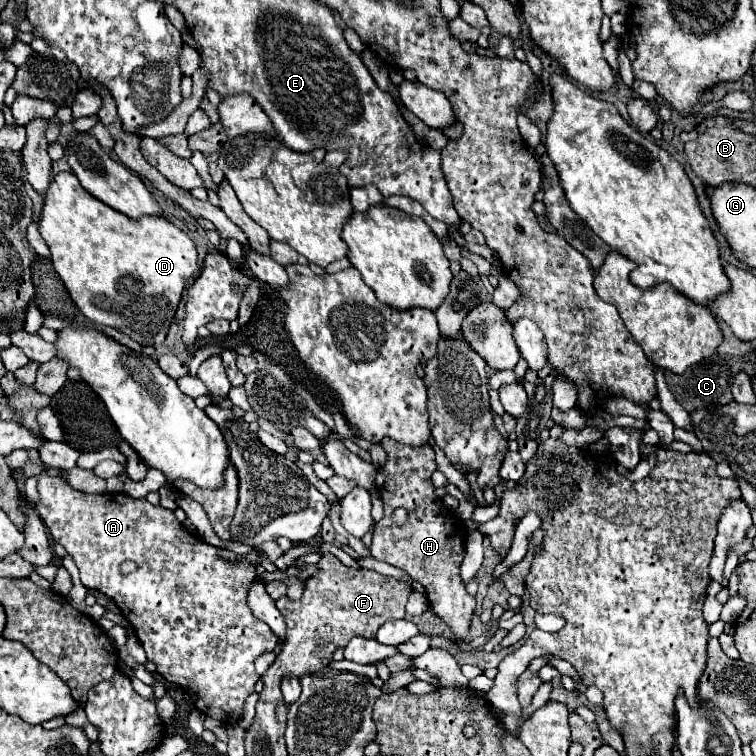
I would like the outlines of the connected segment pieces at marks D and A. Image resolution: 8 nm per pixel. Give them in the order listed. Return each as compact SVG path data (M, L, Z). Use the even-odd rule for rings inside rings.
M58 173L50 183L38 231L52 253L52 265L82 315L114 327L140 345L164 343L182 291L198 271L192 239L164 217L132 221L92 199L74 173Z
M40 473L38 493L40 493L40 505L36 505L38 515L40 515L40 519L44 521L44 525L48 527L52 539L58 541L60 545L64 545L64 549L72 555L74 563L76 563L78 569L80 569L80 581L82 581L82 585L84 585L84 587L90 587L90 589L100 589L104 595L108 595L108 597L120 607L120 611L126 615L126 619L128 619L128 621L132 623L132 627L136 629L136 635L138 635L138 639L140 639L140 643L142 643L142 647L144 647L144 651L146 651L146 655L148 655L148 661L158 667L156 671L158 671L166 681L170 681L170 683L180 685L182 689L186 689L194 699L196 699L196 695L198 695L198 701L194 701L194 705L196 705L196 709L202 711L204 715L208 715L208 717L212 717L212 719L216 719L216 721L220 721L220 723L224 723L224 725L228 725L228 723L238 723L238 721L242 719L242 715L244 715L246 697L254 691L254 685L256 685L256 681L260 679L258 673L254 671L254 661L256 661L256 657L274 651L274 647L278 645L276 637L272 635L272 629L270 629L264 621L256 619L256 617L252 615L252 611L248 609L248 605L246 605L248 585L254 581L254 565L250 565L248 561L236 561L234 567L228 565L228 561L224 561L224 559L218 557L218 549L216 549L216 547L204 543L202 539L196 539L186 527L182 527L182 523L178 523L178 519L174 517L174 513L172 513L170 509L154 507L154 505L150 505L146 499L134 499L134 497L130 497L130 495L126 495L126 493L86 495L86 493L80 493L80 491L72 489L62 477L48 477L48 475L44 475L44 473ZM122 561L134 561L134 563L138 565L138 569L136 569L134 573L130 573L130 575L122 575L122 573L120 573L120 563L122 563Z

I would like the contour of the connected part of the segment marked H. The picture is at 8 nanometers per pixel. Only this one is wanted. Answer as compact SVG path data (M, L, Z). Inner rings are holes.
M382 439L382 447L388 453L388 461L378 471L376 487L384 501L384 517L374 527L370 553L374 559L400 567L412 579L420 581L428 591L430 609L444 619L456 643L464 643L470 635L470 621L476 609L476 599L468 595L458 569L464 559L466 531L464 523L434 495L434 485L430 483L430 475L436 471L434 449L430 445L414 449L394 439ZM396 507L404 507L410 513L406 525L394 525L390 519Z

